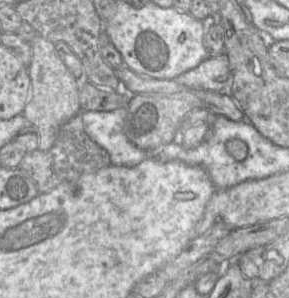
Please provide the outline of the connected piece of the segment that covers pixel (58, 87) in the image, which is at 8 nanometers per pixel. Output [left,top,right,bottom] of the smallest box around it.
[22,34,81,151]

